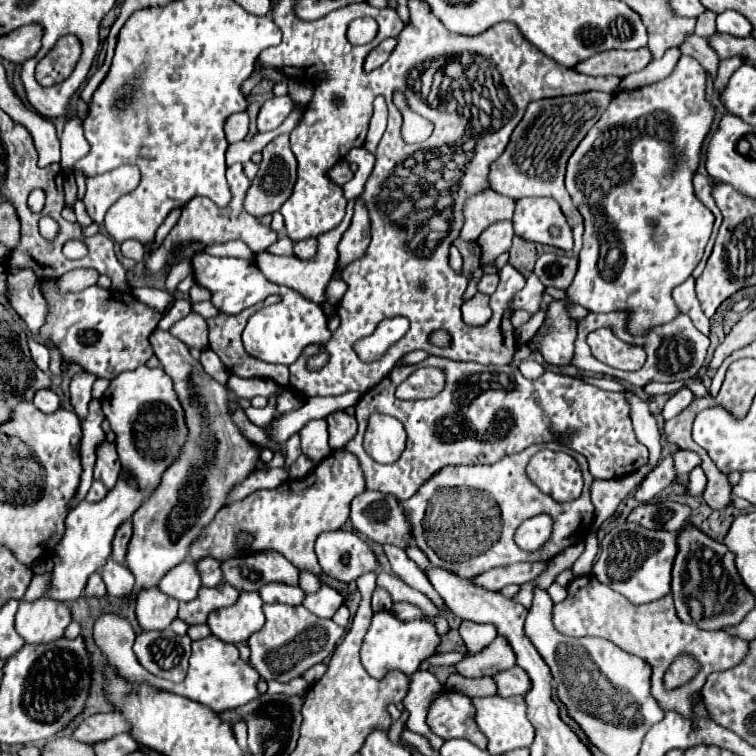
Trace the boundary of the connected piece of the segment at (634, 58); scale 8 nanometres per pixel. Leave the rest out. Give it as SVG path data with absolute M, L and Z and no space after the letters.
M648 48L638 50L608 50L600 52L584 62L578 62L574 66L576 72L588 74L588 76L628 76L632 72L642 70L652 60Z

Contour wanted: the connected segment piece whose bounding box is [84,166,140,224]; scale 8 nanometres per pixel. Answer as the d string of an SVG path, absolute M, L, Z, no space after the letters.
M120 166L112 172L88 178L86 194L84 194L84 204L86 204L88 216L96 224L102 224L108 208L120 196L132 192L132 188L136 188L138 182L140 182L140 170L136 166Z

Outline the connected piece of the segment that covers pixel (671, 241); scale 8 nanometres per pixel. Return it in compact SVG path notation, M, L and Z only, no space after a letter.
M682 56L678 60L676 68L672 70L672 74L666 76L664 80L636 88L636 90L630 90L630 92L618 92L614 96L614 100L608 104L608 108L604 110L604 114L600 116L600 120L588 130L588 134L584 136L584 140L578 144L578 148L574 150L574 154L568 160L566 190L572 196L572 202L582 212L582 218L584 218L584 246L578 254L578 269L570 288L568 288L568 298L572 302L582 304L584 308L596 314L608 313L612 310L628 310L630 312L628 328L632 334L644 334L644 332L648 332L648 328L652 328L656 324L670 322L674 316L680 314L670 292L676 284L682 284L686 278L690 278L692 270L698 266L698 262L704 254L704 248L706 248L710 232L712 232L714 214L694 196L694 190L692 190L692 176L694 176L698 162L700 162L702 142L704 142L704 136L708 134L708 126L710 126L712 116L714 116L714 110L704 96L704 84L706 84L704 68L692 56Z

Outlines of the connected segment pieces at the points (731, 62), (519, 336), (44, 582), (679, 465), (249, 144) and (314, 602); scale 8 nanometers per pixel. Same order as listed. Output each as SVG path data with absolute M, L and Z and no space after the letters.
M730 56L730 58L724 58L720 60L720 66L718 66L718 72L716 72L716 80L714 80L714 90L724 90L726 82L730 80L730 76L742 66L746 64L746 60L740 60L740 56Z
M540 310L538 316L534 314L534 316L524 324L524 326L520 326L520 330L516 330L516 340L522 342L522 344L528 342L528 340L538 332L538 328L542 326L542 322L544 322L544 312Z
M48 574L46 576L34 576L30 586L28 586L28 590L26 590L26 594L24 594L24 598L20 602L32 602L32 600L42 598L44 592L48 590L48 582L50 582Z
M678 450L678 452L674 452L672 460L674 460L674 468L676 468L676 474L678 474L678 476L688 476L688 472L690 472L694 466L700 464L698 454L688 452L688 450Z
M252 136L250 140L244 138L244 140L240 140L240 142L234 142L234 144L230 144L228 150L226 150L226 164L228 164L228 166L232 166L232 164L236 164L236 162L246 164L256 150L258 150L258 140L256 140L256 136Z
M322 584L318 592L304 596L302 606L320 618L332 618L334 612L340 608L340 604L342 604L342 596L334 588Z

